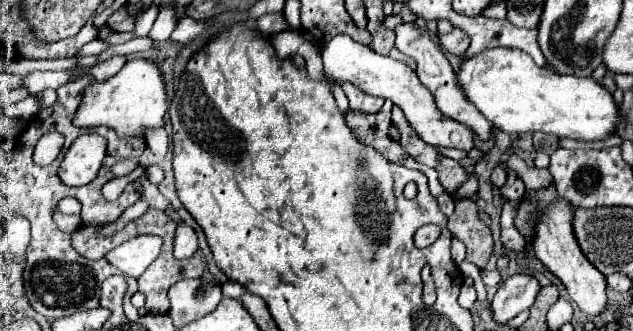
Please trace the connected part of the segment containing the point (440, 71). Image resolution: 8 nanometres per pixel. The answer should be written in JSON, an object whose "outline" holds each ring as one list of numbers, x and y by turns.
{"outline":[[402,23,402,25,398,25,394,31,396,31,396,43,394,43,394,47,396,47,400,53,412,57,412,59,418,63,416,73,418,73,420,81,422,81,422,83,432,91,432,95,436,97,438,109,440,109,446,117,468,125,468,127,480,137,480,141,492,139,492,137,494,137,494,125,490,125,490,121,486,121,486,117,482,117,482,113,478,113,478,109,474,109,474,105,464,97,464,93,462,93,460,87,456,85,456,73,454,73,454,69,452,69,452,65,448,63,448,59,444,57,444,53,438,49,438,45,430,39,430,35,428,35,424,29,420,29,416,23]]}

